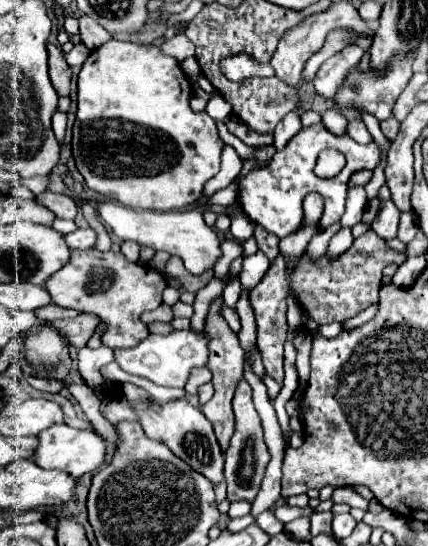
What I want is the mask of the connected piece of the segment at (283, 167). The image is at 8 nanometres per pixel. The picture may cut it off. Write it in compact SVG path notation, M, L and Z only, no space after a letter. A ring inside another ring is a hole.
M315 123L315 125L303 127L295 137L291 137L289 143L271 157L267 167L255 167L247 175L239 177L237 179L237 201L241 203L243 213L255 225L261 225L267 233L273 233L279 239L283 239L303 227L303 209L301 209L303 197L311 191L317 191L325 199L325 213L319 219L319 229L323 229L341 219L345 211L345 191L347 191L349 177L361 169L373 171L379 165L379 161L381 161L381 149L375 141L369 145L359 145L349 135L331 135L323 127L323 123ZM323 149L337 149L347 159L347 165L341 169L339 175L335 175L335 179L319 179L313 173L317 155Z

